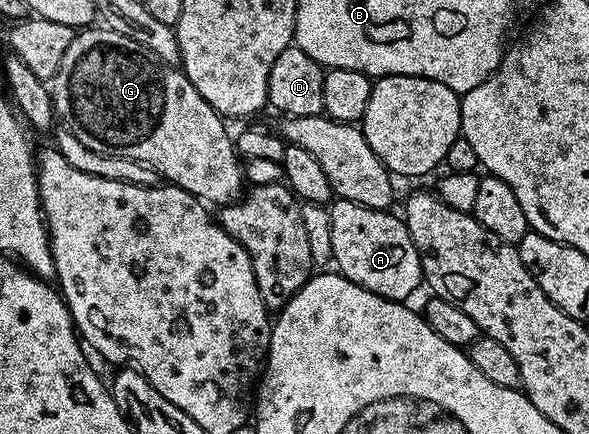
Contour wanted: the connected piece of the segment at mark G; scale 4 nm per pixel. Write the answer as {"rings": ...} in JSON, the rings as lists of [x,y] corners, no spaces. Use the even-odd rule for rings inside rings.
{"rings":[[[87,26],[81,29],[72,38],[72,46],[68,46],[68,50],[65,51],[64,58],[61,59],[56,74],[48,81],[48,87],[50,97],[54,103],[54,115],[57,123],[61,127],[67,128],[83,146],[88,146],[88,150],[92,150],[96,154],[108,154],[116,158],[128,158],[132,162],[147,164],[149,168],[158,173],[163,181],[172,183],[177,188],[183,188],[186,192],[191,192],[193,196],[198,197],[199,200],[210,206],[215,206],[214,204],[218,204],[217,206],[233,204],[235,200],[243,195],[244,168],[240,163],[235,141],[232,136],[226,133],[227,121],[219,116],[218,111],[198,93],[196,86],[192,86],[192,82],[185,72],[177,67],[170,67],[162,60],[158,60],[148,49],[139,42],[133,41],[132,38],[125,37],[124,34],[117,33],[116,30],[105,26]]]}

